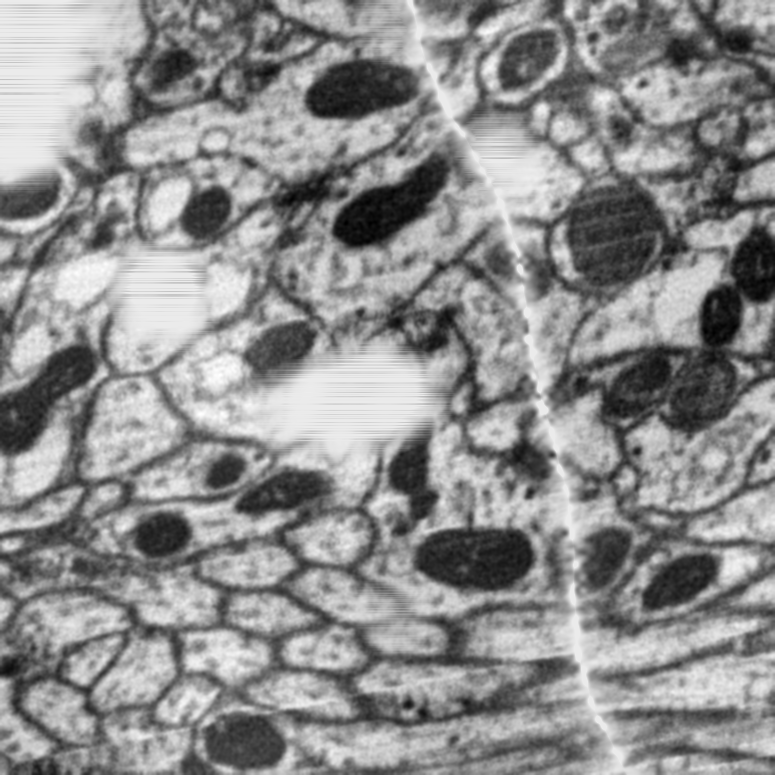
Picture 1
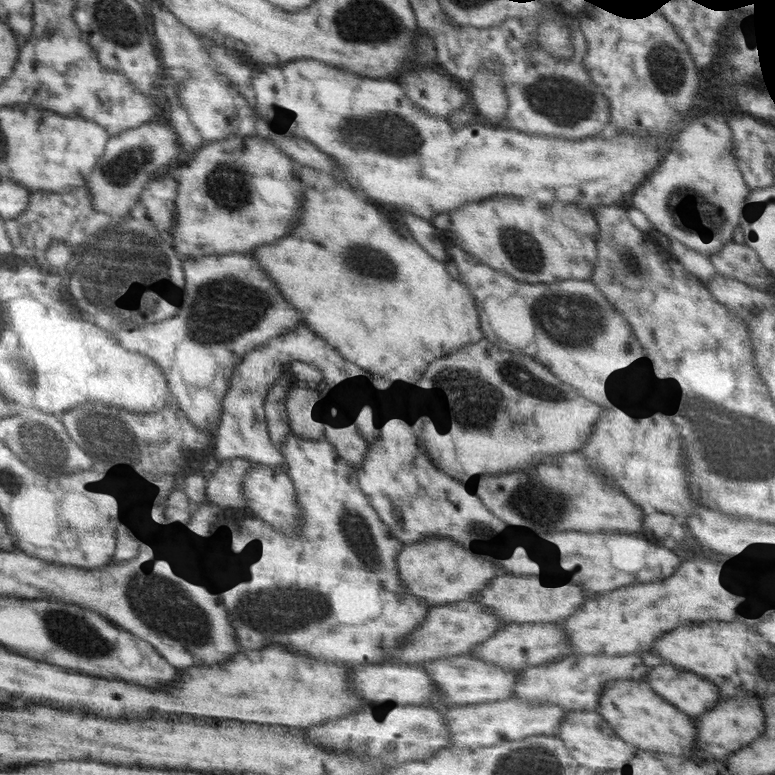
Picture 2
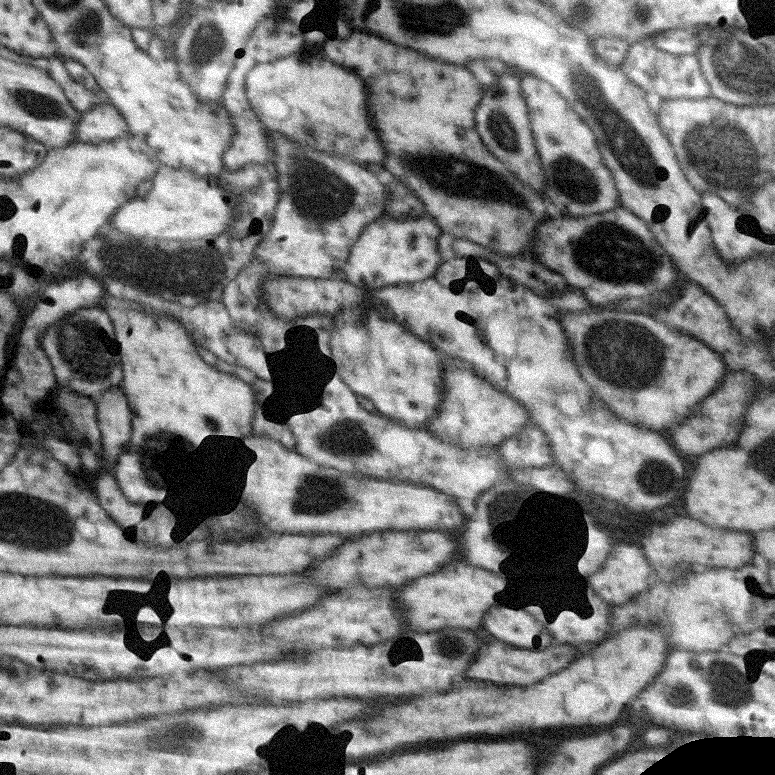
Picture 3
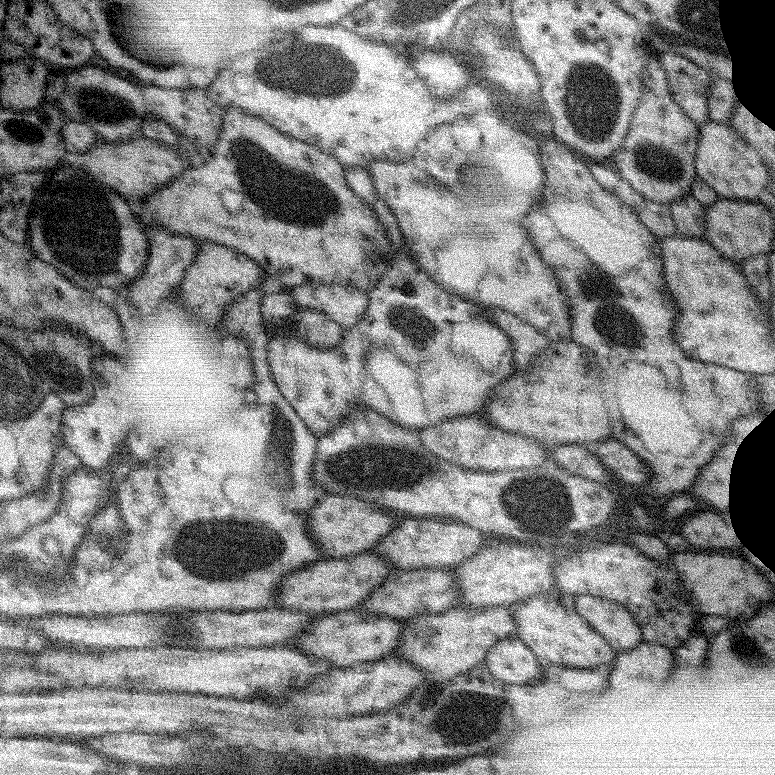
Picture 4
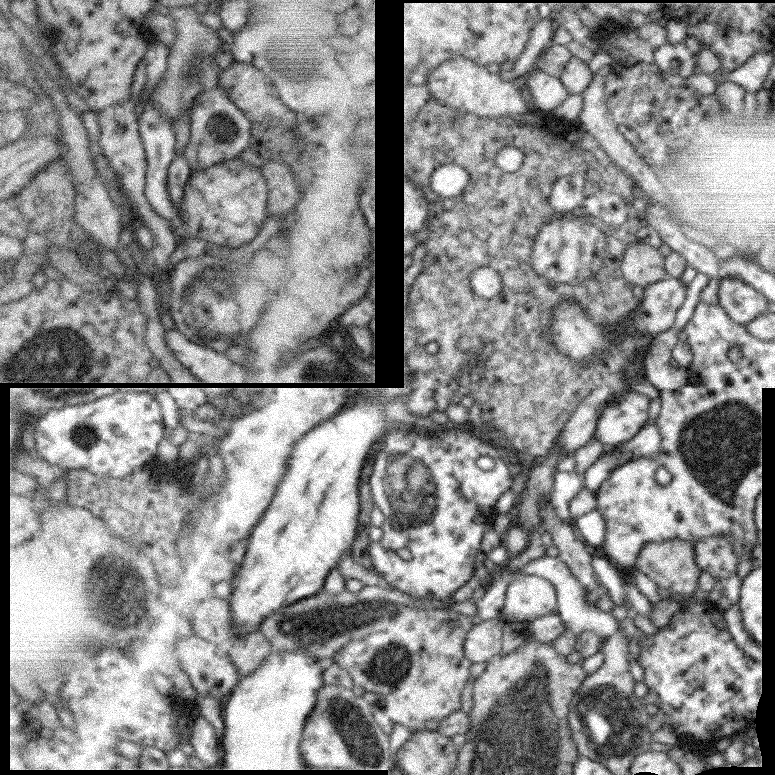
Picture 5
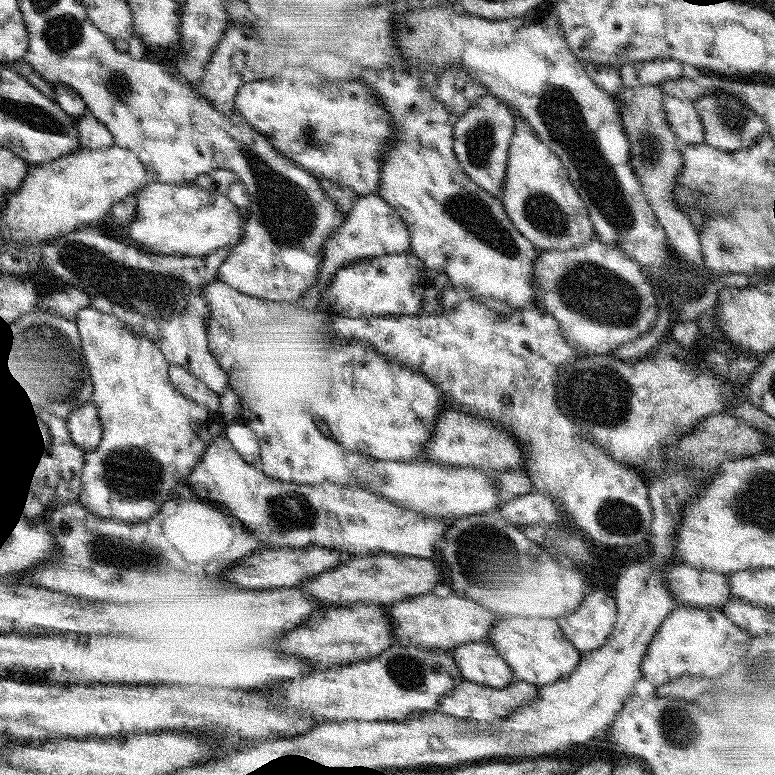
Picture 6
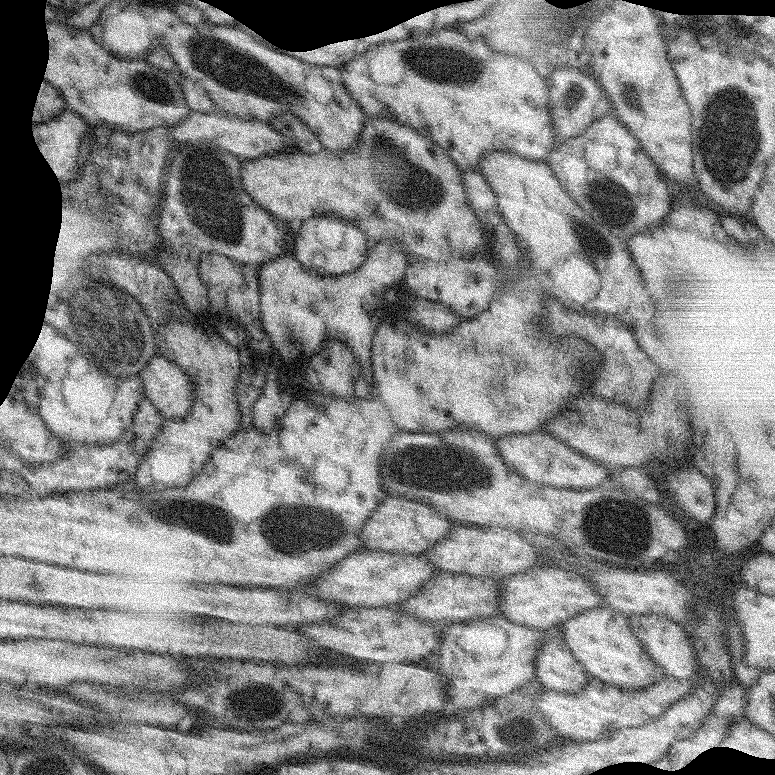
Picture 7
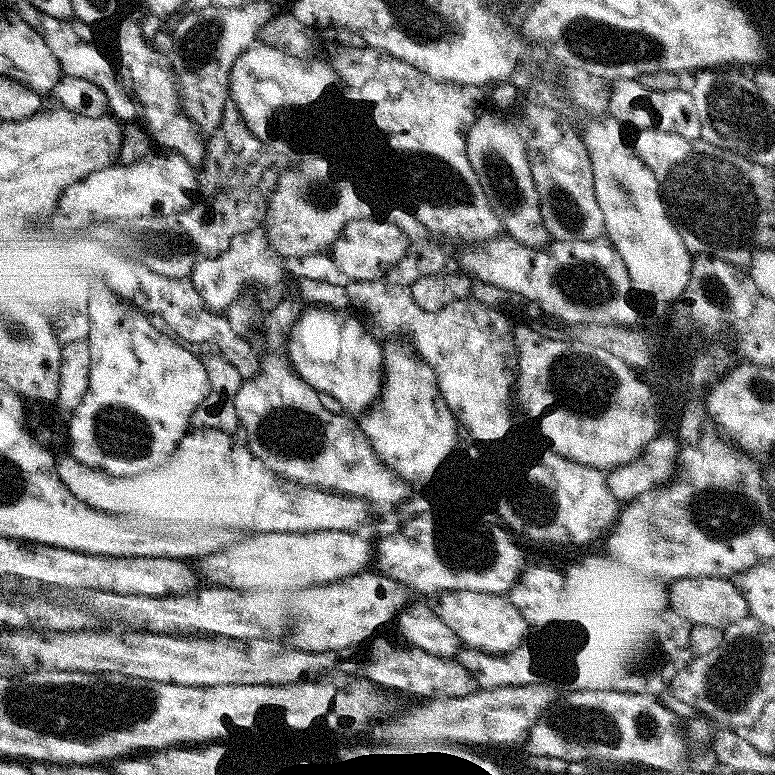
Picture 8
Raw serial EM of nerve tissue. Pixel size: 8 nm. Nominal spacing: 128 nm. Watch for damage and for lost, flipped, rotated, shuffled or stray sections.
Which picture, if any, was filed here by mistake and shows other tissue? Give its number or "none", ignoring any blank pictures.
5

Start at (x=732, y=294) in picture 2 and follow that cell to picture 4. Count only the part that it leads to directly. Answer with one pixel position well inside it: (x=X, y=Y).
(x=720, y=320)

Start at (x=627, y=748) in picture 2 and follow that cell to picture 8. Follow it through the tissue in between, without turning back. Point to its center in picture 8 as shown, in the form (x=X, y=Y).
(x=419, y=623)

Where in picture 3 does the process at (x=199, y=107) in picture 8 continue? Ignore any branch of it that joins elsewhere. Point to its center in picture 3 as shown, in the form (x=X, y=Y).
(x=216, y=35)

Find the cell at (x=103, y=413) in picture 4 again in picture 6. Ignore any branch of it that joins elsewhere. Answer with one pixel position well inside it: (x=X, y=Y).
(x=85, y=428)

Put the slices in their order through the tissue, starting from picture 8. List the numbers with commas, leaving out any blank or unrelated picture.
8, 3, 6, 7, 4, 1, 2

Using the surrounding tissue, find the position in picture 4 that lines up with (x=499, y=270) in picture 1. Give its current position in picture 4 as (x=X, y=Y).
(x=192, y=262)

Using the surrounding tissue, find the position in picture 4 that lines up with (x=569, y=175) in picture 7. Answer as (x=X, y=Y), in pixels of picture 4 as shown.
(x=438, y=164)

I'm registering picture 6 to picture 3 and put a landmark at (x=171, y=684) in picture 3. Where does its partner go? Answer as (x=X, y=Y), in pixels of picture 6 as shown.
(x=120, y=698)

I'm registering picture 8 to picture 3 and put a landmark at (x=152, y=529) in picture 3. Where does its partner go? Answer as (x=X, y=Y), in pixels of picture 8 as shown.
(x=98, y=498)

